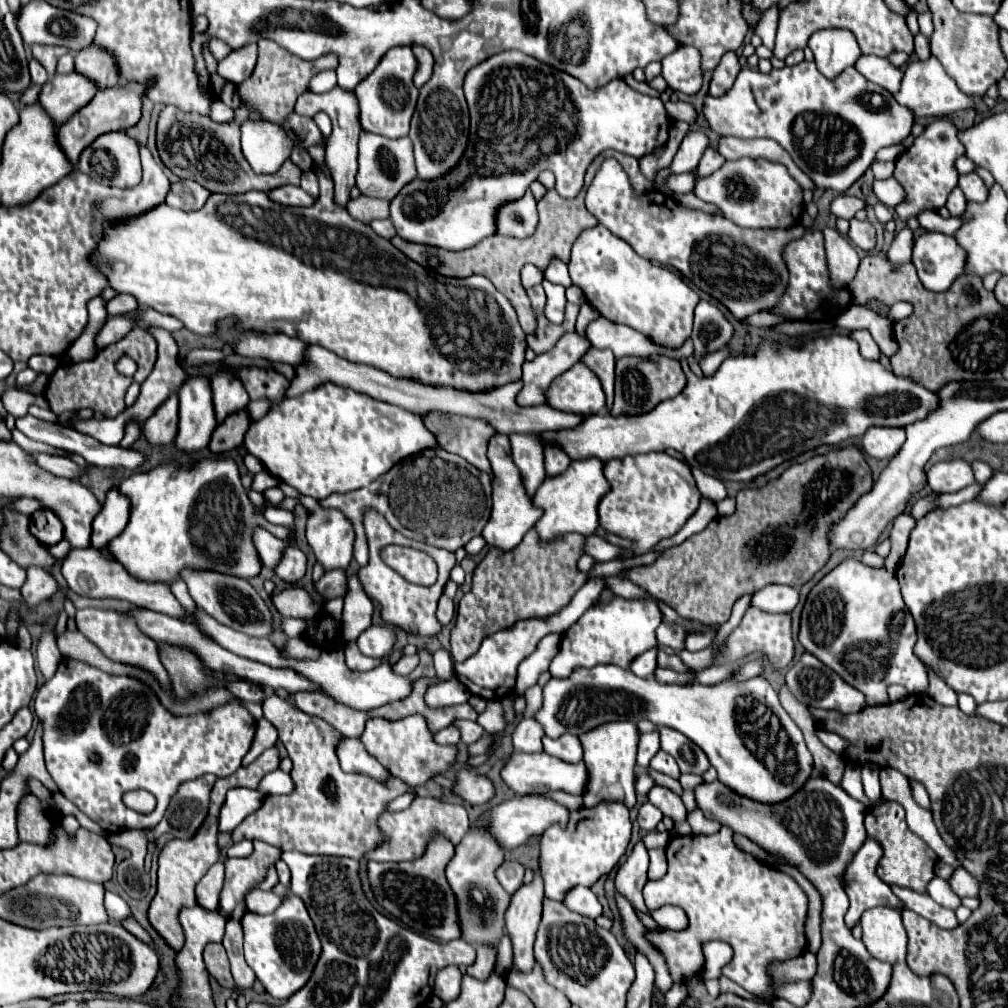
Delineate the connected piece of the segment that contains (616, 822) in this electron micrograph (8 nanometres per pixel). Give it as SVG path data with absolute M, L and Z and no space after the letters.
M602 802L596 808L580 808L576 812L570 812L570 820L566 828L560 826L550 826L546 834L542 836L540 844L540 874L544 880L544 894L552 900L562 900L564 892L570 888L582 884L582 886L592 886L602 874L608 874L618 860L624 856L628 842L631 840L632 822L630 820L629 809L620 802Z

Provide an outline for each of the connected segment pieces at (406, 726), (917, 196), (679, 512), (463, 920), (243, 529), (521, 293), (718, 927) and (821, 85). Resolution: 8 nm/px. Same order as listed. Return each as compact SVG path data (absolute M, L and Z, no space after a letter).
M408 716L396 722L372 718L366 722L366 730L360 740L368 754L372 754L392 776L398 776L412 788L424 784L434 774L444 772L456 758L456 746L438 746L432 740L422 716Z
M936 120L914 140L914 144L896 160L894 178L902 184L906 196L894 208L902 220L918 216L924 210L938 210L946 204L952 188L958 186L956 160L964 154L964 146L958 140L958 128L948 120Z
M668 454L608 460L604 464L604 476L610 482L610 490L598 506L600 526L620 538L634 540L638 554L648 552L662 538L674 536L700 504L700 490L696 488L688 462Z
M478 826L464 836L464 840L456 846L454 858L446 866L446 878L458 904L458 924L462 930L462 938L472 946L488 944L496 948L500 938L504 936L504 914L510 904L510 894L500 888L500 882L494 876L496 868L502 862L504 850Z
M218 458L218 460L202 460L196 468L184 470L174 468L172 462L166 462L152 472L140 472L126 478L118 492L128 496L130 500L130 520L120 536L116 536L108 550L112 552L112 558L118 560L124 568L128 568L130 576L136 576L138 580L150 580L150 582L172 582L176 580L182 570L186 568L204 568L212 572L224 572L236 578L256 578L262 572L262 562L258 558L258 550L254 544L254 530L256 528L268 528L276 536L286 536L286 528L274 526L268 520L264 520L264 514L258 512L258 508L250 502L246 488L240 482L238 466L230 458Z
M606 150L602 152L588 168L586 172L586 182L584 182L584 188L582 192L568 200L568 198L562 198L556 190L548 190L546 196L538 202L538 214L540 214L540 224L534 232L534 236L526 238L526 240L514 240L514 238L504 238L504 236L490 236L490 238L484 238L480 244L472 246L472 248L466 248L466 250L460 250L460 252L452 252L452 250L442 250L442 248L432 248L432 246L424 246L424 244L414 244L414 242L408 242L408 240L402 240L400 236L394 236L390 242L400 248L410 260L416 260L420 266L428 268L428 270L436 270L438 274L442 276L450 276L450 278L468 278L472 274L482 274L486 276L498 292L502 292L504 296L508 296L512 306L514 307L520 326L524 328L524 332L532 332L536 328L536 316L532 310L530 300L528 298L526 290L524 290L522 284L520 284L520 270L524 268L524 264L534 264L534 266L548 266L552 262L552 258L558 258L562 262L568 262L570 260L570 248L574 244L574 240L580 236L582 230L586 228L592 228L598 224L598 220L588 212L588 208L584 206L584 196L586 196L586 190L588 190L588 184L592 182L592 178L596 176L600 164L606 160L606 158L616 158L624 172L628 174L630 178L630 184L634 188L634 192L638 194L644 194L647 190L649 192L652 189L651 182L648 181L642 174L640 174L640 168L638 168L638 160L632 158L632 156L626 156L626 154L620 154L620 152L612 152L612 150Z
M722 826L716 834L710 836L674 836L668 842L666 876L644 886L644 890L648 890L648 906L680 906L688 914L690 924L682 932L650 928L644 936L664 954L668 972L676 984L686 984L688 980L692 980L692 976L702 974L704 942L722 940L728 942L734 950L734 958L722 968L722 976L734 980L756 996L766 994L774 998L784 998L794 1006L804 1006L812 996L812 982L778 982L772 978L770 966L774 962L792 960L804 952L804 918L808 898L788 874L768 868L766 864L754 860L750 854L740 852L734 846L732 836L734 832L728 826Z
M806 60L800 62L800 64L796 64L796 66L784 66L782 70L776 70L776 68L774 68L774 70L768 72L768 74L762 74L762 72L758 72L758 70L752 70L752 68L740 70L740 74L738 74L734 86L732 86L724 96L720 96L720 98L706 96L706 100L704 100L704 114L706 114L706 120L708 120L710 128L712 128L714 132L722 134L722 136L736 136L736 138L772 138L772 140L776 140L784 150L790 152L792 160L814 180L814 184L816 184L818 188L832 188L832 190L836 190L836 192L846 192L846 190L866 172L866 168L874 162L876 152L878 152L880 148L898 144L898 142L902 142L906 136L910 136L912 126L914 126L914 122L916 122L916 116L912 116L912 112L908 112L908 108L904 108L902 104L896 104L896 98L894 98L888 90L884 90L884 88L880 88L878 84L872 84L870 80L866 80L860 72L856 72L854 66L846 68L836 80L828 80L828 78L816 68L814 62L806 62Z

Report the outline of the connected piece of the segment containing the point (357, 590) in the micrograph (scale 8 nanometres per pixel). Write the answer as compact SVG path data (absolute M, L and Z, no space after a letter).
M358 576L347 578L348 592L344 596L344 612L342 612L342 630L346 640L356 640L368 626L372 618L372 600L366 596Z

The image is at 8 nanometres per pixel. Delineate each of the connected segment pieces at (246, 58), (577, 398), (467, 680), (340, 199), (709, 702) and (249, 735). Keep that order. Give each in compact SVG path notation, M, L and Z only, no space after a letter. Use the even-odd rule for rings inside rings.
M248 44L244 48L238 48L238 50L232 50L220 64L218 64L218 74L222 78L226 78L228 82L232 84L242 84L250 72L254 70L254 64L256 64L256 44Z
M582 362L558 376L548 388L548 406L562 412L590 416L604 408L604 400L598 376Z
M592 576L582 588L580 592L576 592L576 596L572 598L572 602L556 616L550 616L548 620L520 620L510 628L498 630L494 636L484 638L480 650L470 656L464 662L456 662L454 670L456 670L456 678L470 690L478 690L478 696L484 700L500 700L504 696L508 696L514 690L516 684L516 670L518 664L530 656L536 648L536 644L540 642L542 636L550 634L550 632L566 632L592 604L594 600L600 596L600 592L606 588L606 578L604 576Z
M334 86L330 92L315 94L310 91L304 92L298 102L296 102L296 114L300 116L314 116L316 112L326 112L332 120L332 134L328 136L326 142L326 166L330 170L330 176L334 180L334 200L340 206L346 206L350 200L350 190L354 188L354 176L358 170L356 162L356 144L358 144L358 134L360 134L360 120L358 120L358 104L356 104L356 94L354 92L344 92L344 88Z
M612 664L594 666L592 670L578 668L572 672L570 678L564 680L550 678L550 682L544 686L544 700L536 720L544 728L544 734L550 738L558 738L560 734L566 732L578 736L600 724L614 720L630 720L630 722L650 720L654 726L668 726L672 730L678 730L694 744L698 744L708 756L710 764L716 768L718 780L730 786L734 792L760 802L786 800L798 788L802 788L804 782L810 778L812 754L804 744L800 728L792 722L788 712L784 712L778 700L778 692L770 686L770 682L764 676L740 682L736 680L736 674L738 670L734 670L730 678L714 686L702 686L702 684L678 686L678 684L658 684L654 678L638 678L634 672ZM740 698L744 700L742 706L738 704Z
M78 660L60 662L54 678L38 690L34 700L34 712L44 724L42 738L46 768L56 780L60 792L68 800L72 800L84 814L96 820L103 829L111 830L111 833L120 829L146 828L160 822L172 794L184 780L194 780L204 774L230 776L232 772L236 772L244 754L250 750L256 730L254 718L240 704L216 708L212 710L212 714L174 718L160 706L152 690L148 690L138 680L124 676L108 676ZM90 756L96 756L98 760L90 760ZM136 788L148 788L148 792L156 796L154 812L140 814L130 810L122 802L122 796Z

